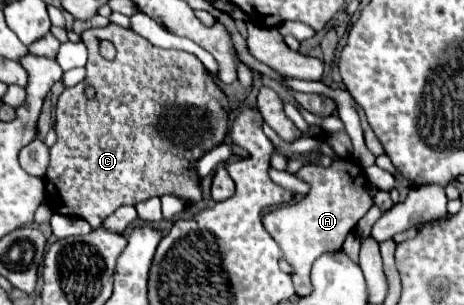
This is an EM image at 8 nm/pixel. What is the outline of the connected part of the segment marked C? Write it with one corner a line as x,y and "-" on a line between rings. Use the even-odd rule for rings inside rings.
108,24
106,28
90,28
90,30
86,30
82,34
82,42
88,48
86,78
84,78
84,82
80,82
80,84
72,86
72,88
66,88
60,94
60,98
58,98
58,104
56,104
56,132
58,132
58,140
50,148
50,166
48,166
48,172
46,172
46,178
56,186
62,204
70,210
70,214
80,216
94,230
98,230
102,226
104,218
108,218
116,208
126,206
126,204
138,204
138,202
148,200
152,196
172,194
172,196
178,196
180,200
186,200
186,202
200,202
202,200
202,184
200,184
200,178
194,172
194,164
208,150
212,150
212,148
216,148
216,146
220,146
224,142
224,138
228,134
228,128
230,128
230,118
228,118
230,116
230,108
228,108
230,100
228,100
228,96
212,80
212,76
208,74
208,70
204,68
204,64
194,54
182,52
182,50
164,50
164,48
158,48
158,46
150,44
146,38
138,36
136,32
132,32
128,28
122,28
122,26
116,26
116,24
-
100,40
110,40
116,46
116,58
114,60
104,60
100,56
100,52
98,52
-
86,86
94,86
96,88
96,96
94,98
86,98
84,96
84,88

